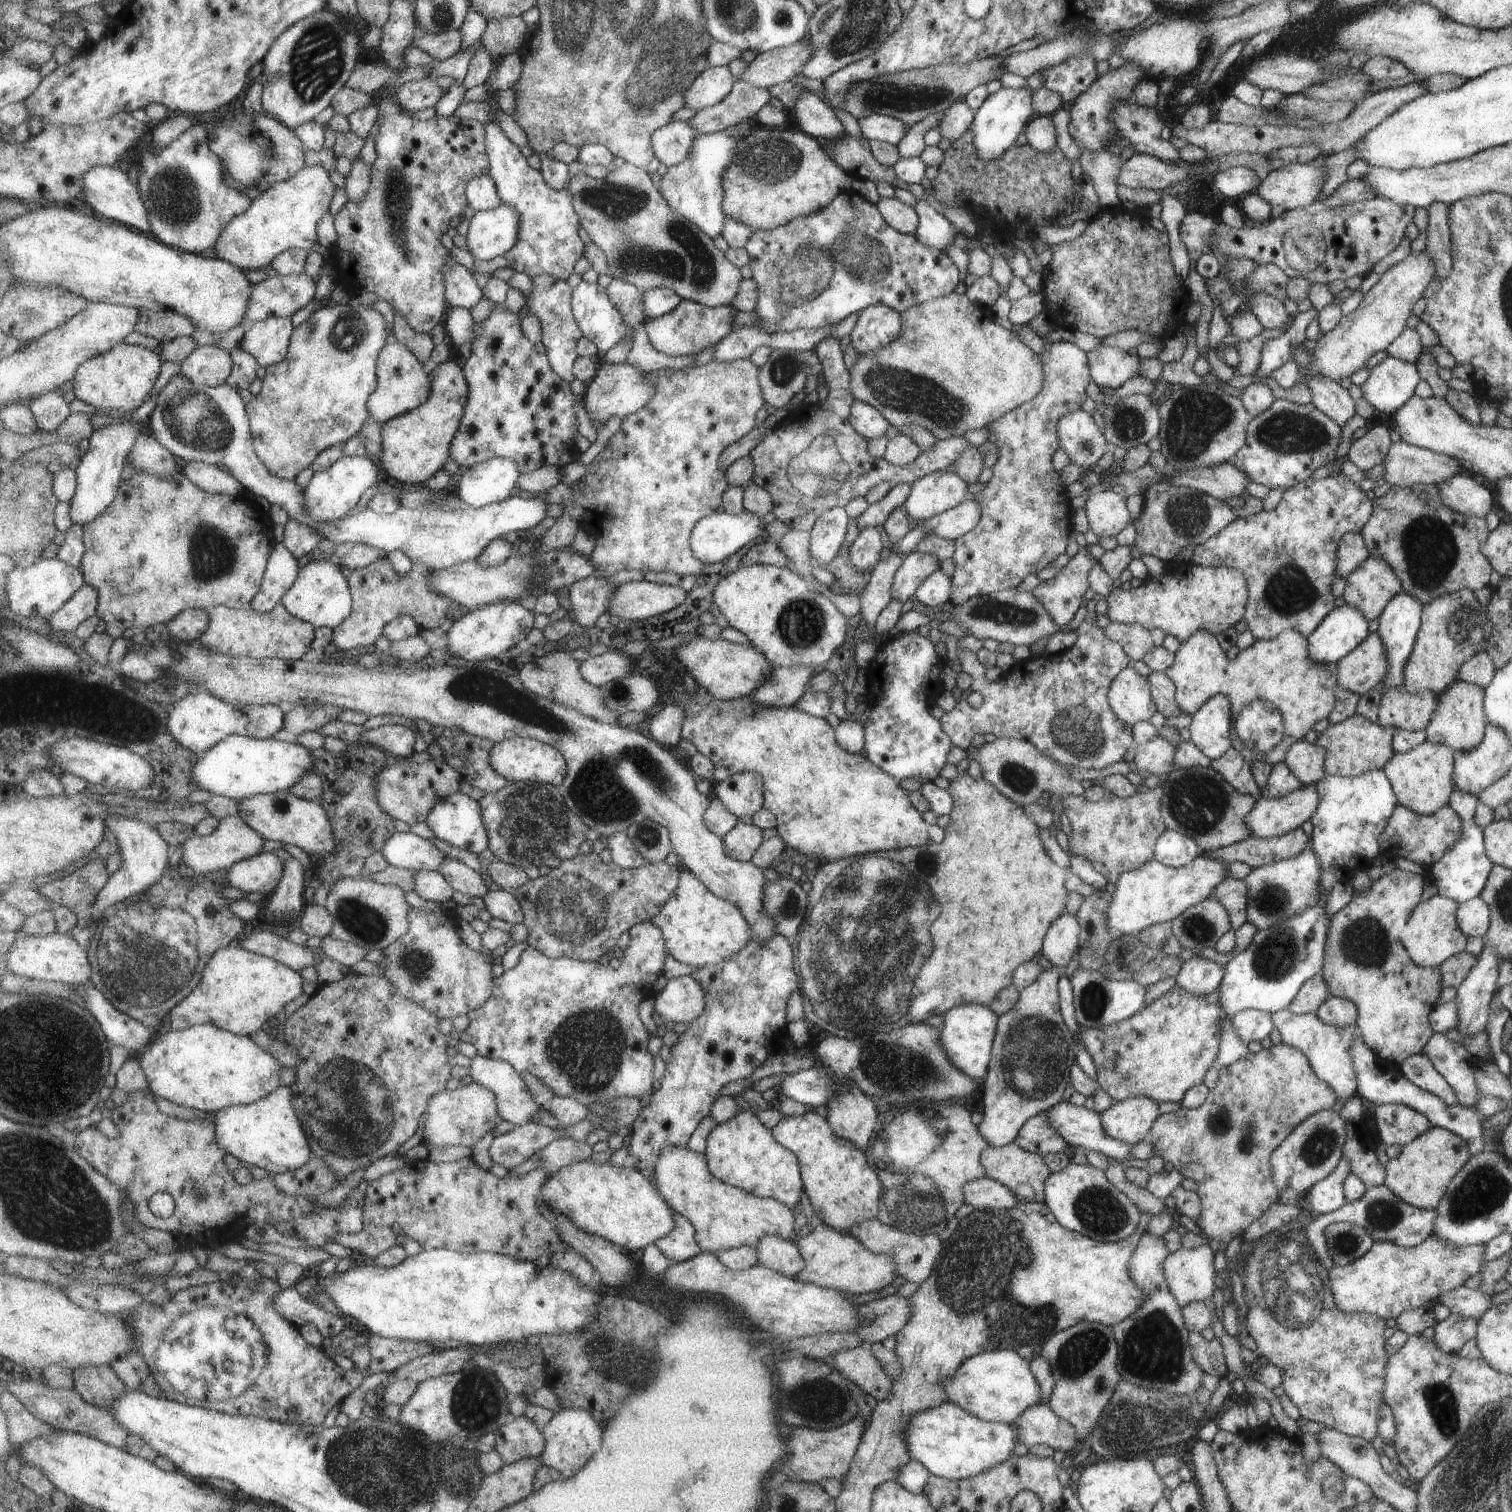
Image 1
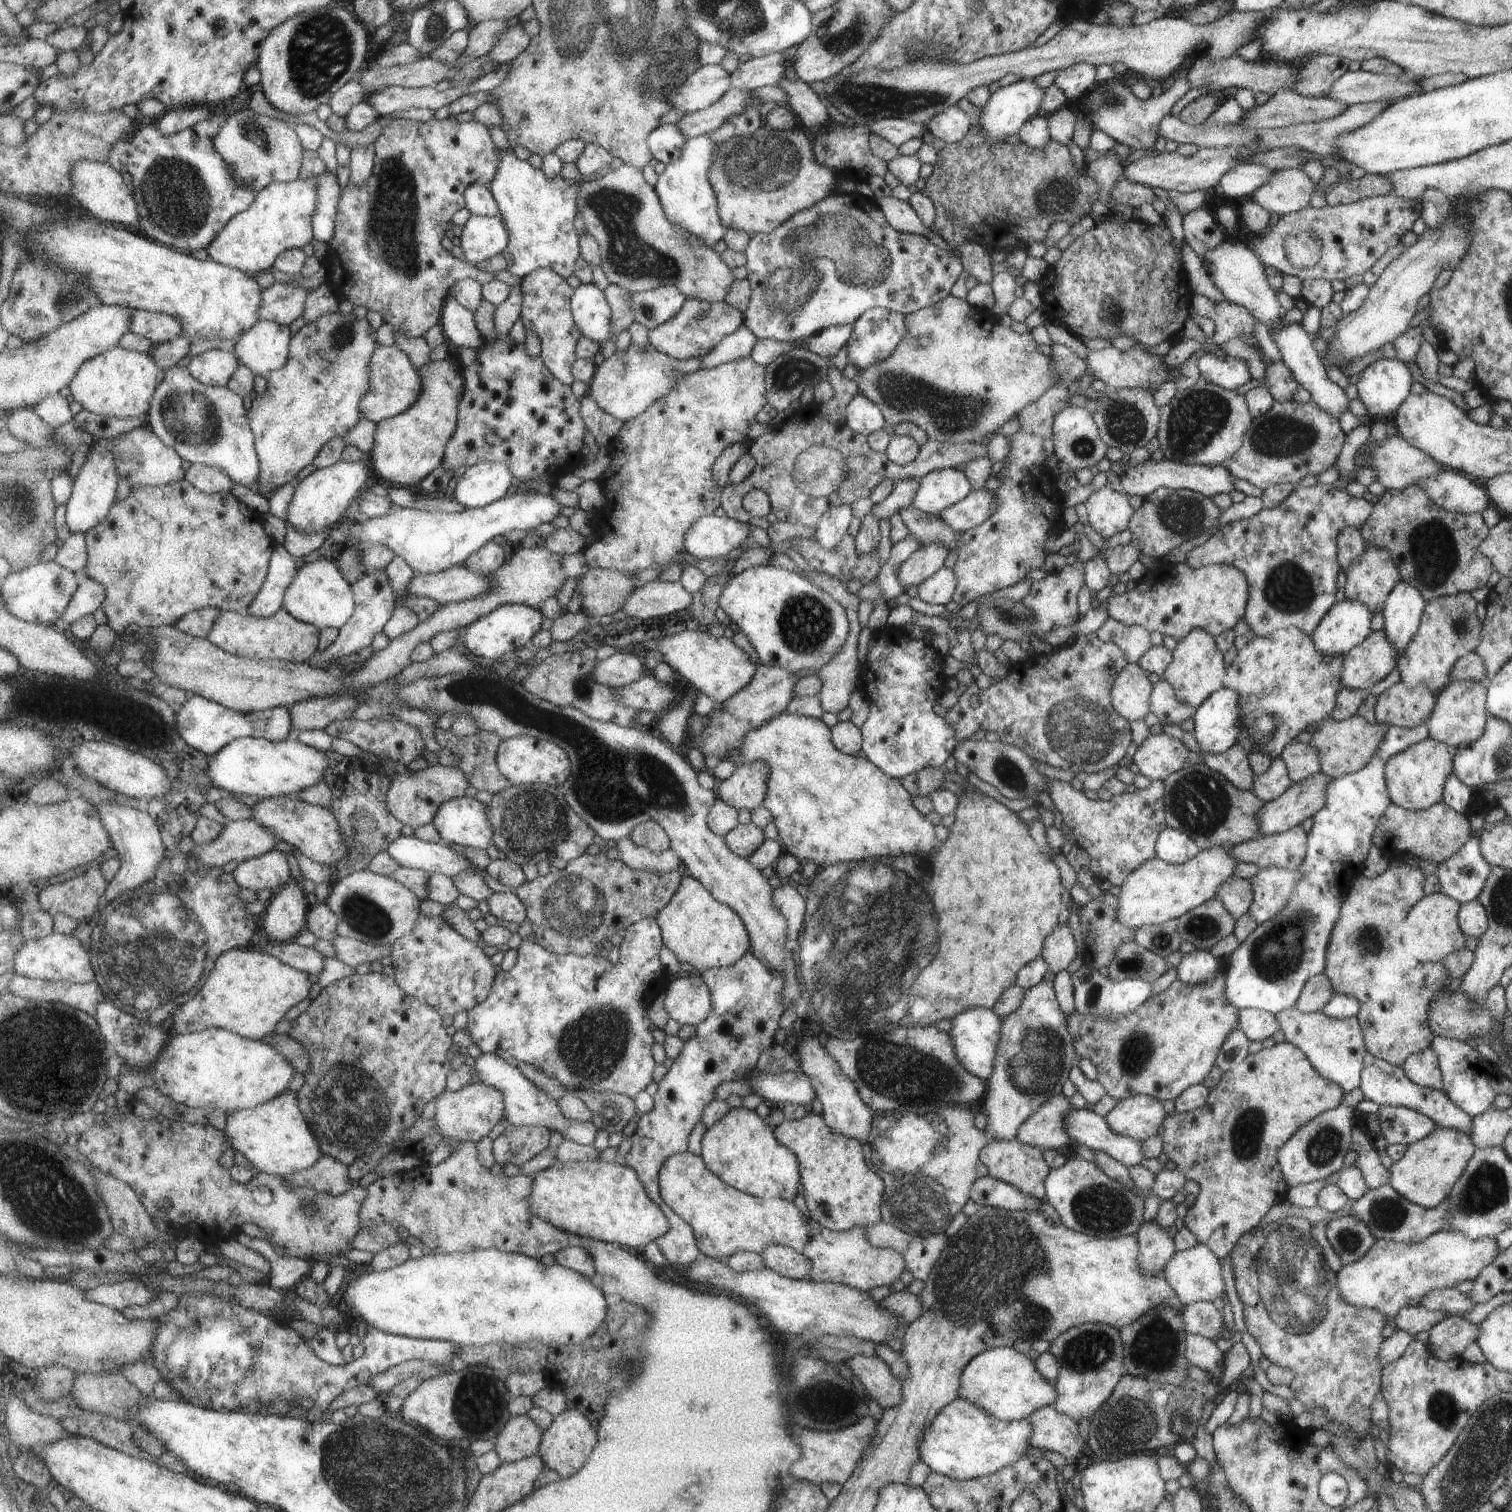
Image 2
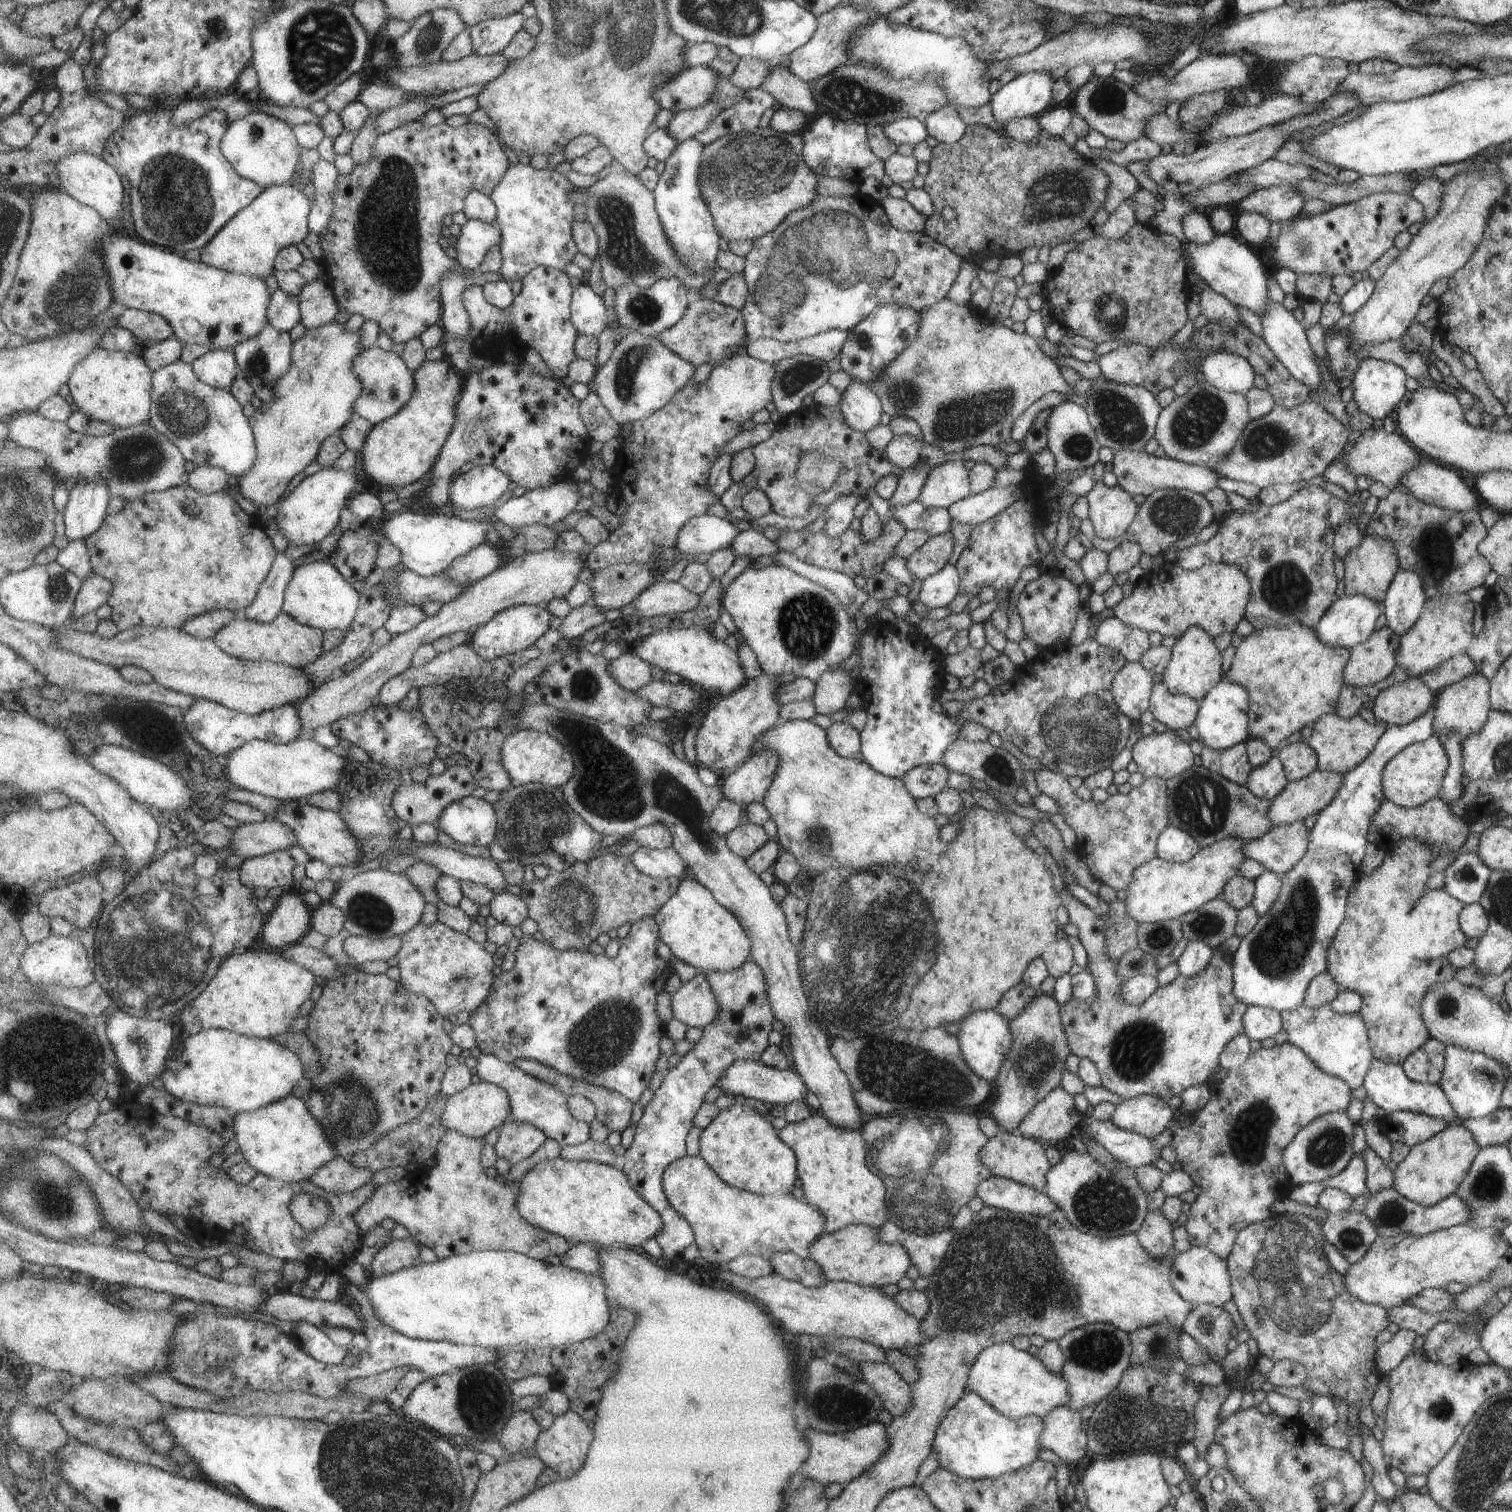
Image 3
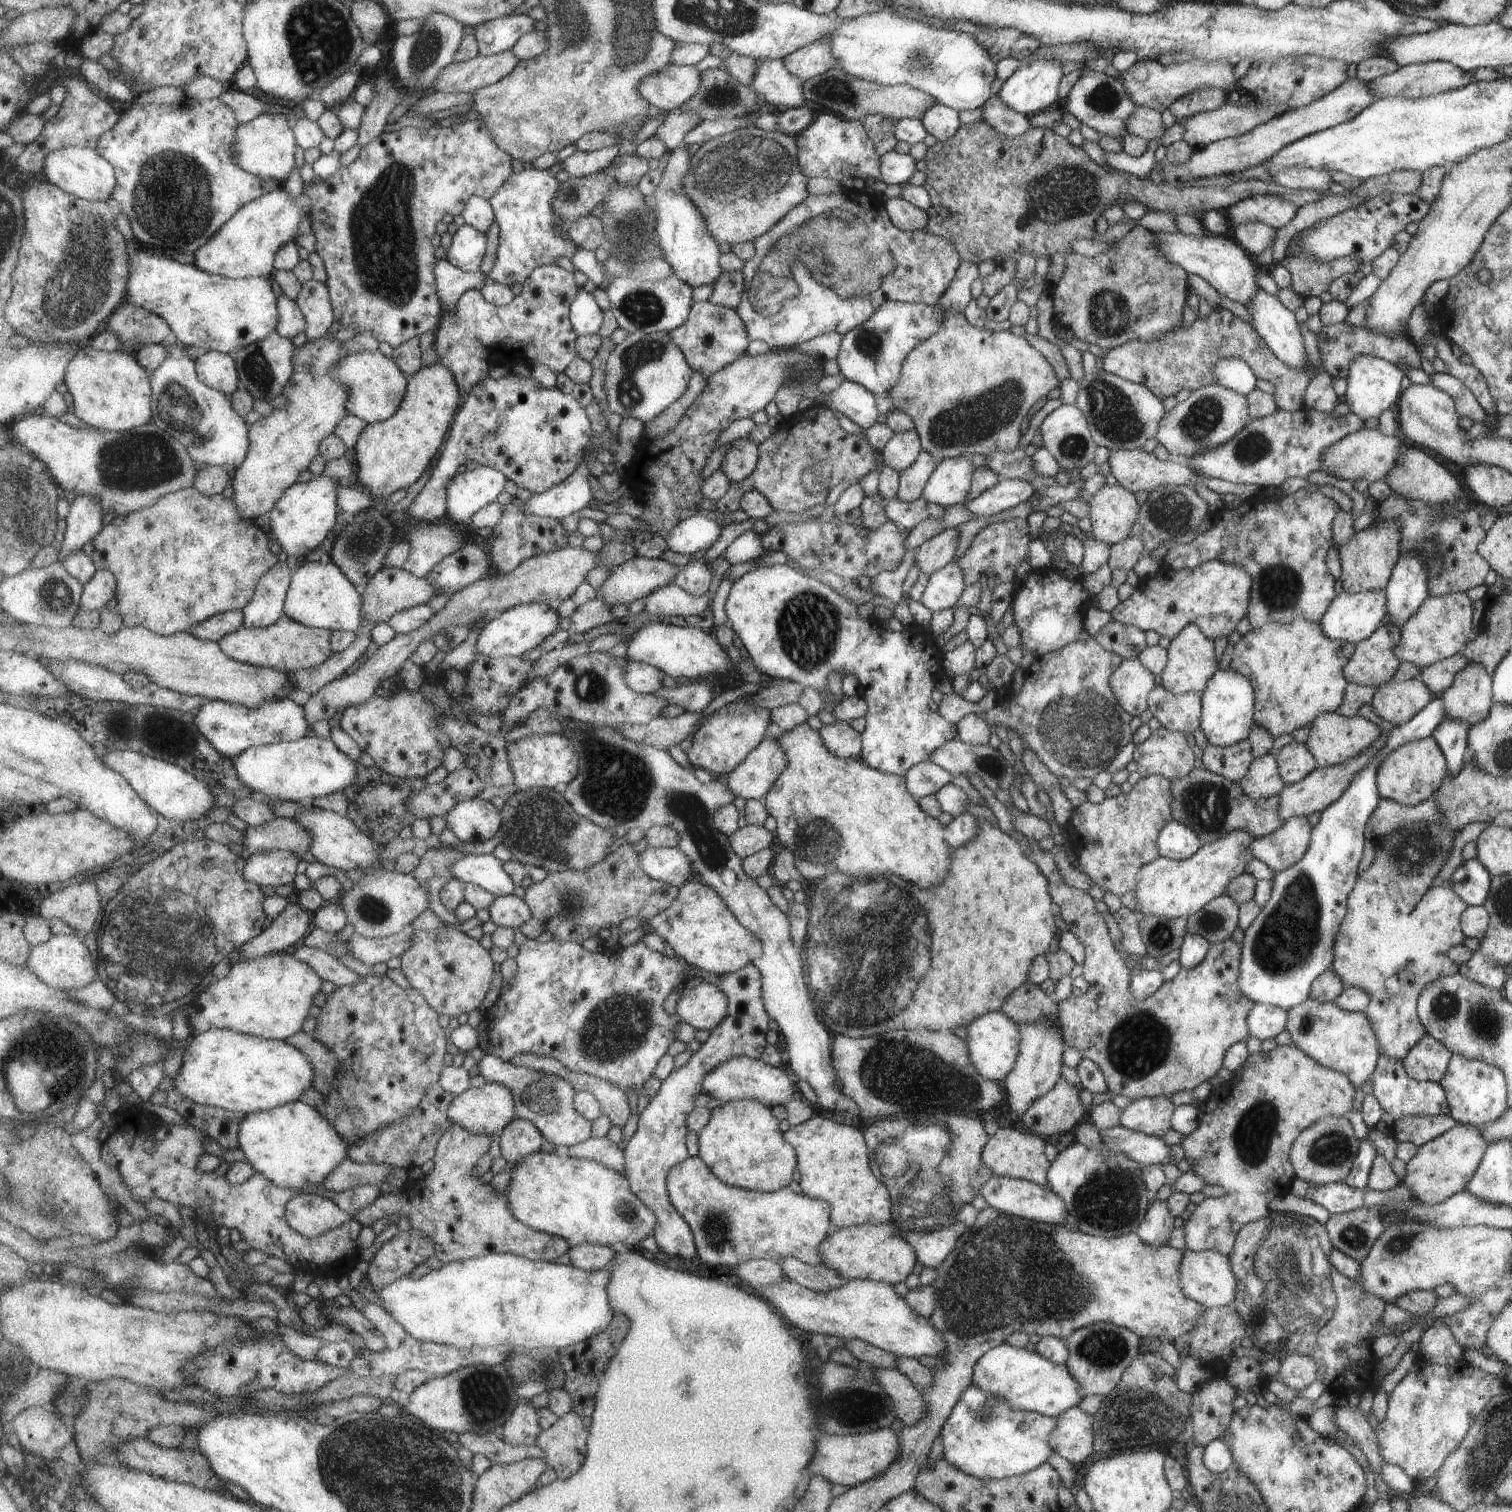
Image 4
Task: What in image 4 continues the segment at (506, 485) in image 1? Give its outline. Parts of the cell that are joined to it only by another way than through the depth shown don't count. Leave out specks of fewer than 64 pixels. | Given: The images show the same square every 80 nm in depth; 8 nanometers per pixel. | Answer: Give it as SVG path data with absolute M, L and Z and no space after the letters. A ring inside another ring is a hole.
M480 465L457 473L448 484L447 520L473 528L470 517L495 502L507 484L507 475L493 467Z

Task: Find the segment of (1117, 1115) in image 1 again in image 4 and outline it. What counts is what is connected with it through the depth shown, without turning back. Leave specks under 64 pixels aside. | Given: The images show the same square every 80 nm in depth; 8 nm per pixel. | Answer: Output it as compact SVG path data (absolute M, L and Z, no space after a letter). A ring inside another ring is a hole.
M1139 1097L1121 1111L1119 1122L1123 1128L1162 1137L1171 1129L1169 1118L1175 1108L1170 1097Z

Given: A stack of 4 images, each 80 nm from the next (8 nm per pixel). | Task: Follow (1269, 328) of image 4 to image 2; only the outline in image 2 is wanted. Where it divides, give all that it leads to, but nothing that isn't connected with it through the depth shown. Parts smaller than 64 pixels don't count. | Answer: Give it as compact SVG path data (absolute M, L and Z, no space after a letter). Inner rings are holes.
M1277 323L1275 330L1271 332L1270 338L1277 344L1277 348L1279 348L1279 352L1281 352L1281 361L1291 372L1294 380L1307 390L1310 395L1310 400L1315 402L1315 406L1318 406L1323 412L1330 414L1336 419L1338 419L1343 412L1349 410L1349 399L1347 399L1344 390L1338 388L1335 382L1331 382L1331 380L1327 378L1325 368L1322 366L1317 352L1313 349L1313 336L1306 334L1299 323L1285 324L1285 326L1279 326L1279 323Z

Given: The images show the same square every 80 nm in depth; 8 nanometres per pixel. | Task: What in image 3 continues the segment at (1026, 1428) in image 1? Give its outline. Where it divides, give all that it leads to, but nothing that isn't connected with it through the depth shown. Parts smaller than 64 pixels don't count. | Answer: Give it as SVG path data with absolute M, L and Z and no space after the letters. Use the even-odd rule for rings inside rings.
M1055 1406L1050 1413L1041 1416L1043 1431L1038 1443L1051 1450L1065 1462L1076 1462L1087 1450L1087 1436L1080 1412L1066 1406Z

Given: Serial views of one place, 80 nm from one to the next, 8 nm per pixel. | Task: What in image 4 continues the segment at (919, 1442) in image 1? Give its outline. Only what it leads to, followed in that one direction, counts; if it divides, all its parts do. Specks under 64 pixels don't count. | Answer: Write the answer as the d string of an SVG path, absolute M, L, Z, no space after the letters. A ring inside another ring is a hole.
M969 1385L959 1395L949 1416L942 1424L939 1438L942 1442L942 1457L965 1474L980 1479L1004 1479L1033 1470L1045 1463L1053 1453L1048 1435L1056 1428L1054 1417L1048 1417L1033 1411L1012 1409L1007 1401L996 1394L988 1393L978 1386Z

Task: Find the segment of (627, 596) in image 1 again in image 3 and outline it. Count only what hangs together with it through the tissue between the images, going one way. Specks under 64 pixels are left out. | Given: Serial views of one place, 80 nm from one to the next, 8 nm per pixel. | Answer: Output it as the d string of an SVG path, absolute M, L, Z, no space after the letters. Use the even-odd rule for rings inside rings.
M660 579L649 586L639 598L631 604L638 614L645 617L690 612L699 606L700 596L689 592L679 582L667 582Z

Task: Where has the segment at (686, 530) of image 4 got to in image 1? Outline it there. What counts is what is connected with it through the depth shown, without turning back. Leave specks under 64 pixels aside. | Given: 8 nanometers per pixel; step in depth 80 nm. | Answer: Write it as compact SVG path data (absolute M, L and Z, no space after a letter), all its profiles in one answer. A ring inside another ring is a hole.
M746 510L742 511L741 514L728 514L726 511L722 514L715 512L711 516L703 518L695 526L693 536L691 536L691 549L694 551L695 557L703 564L719 563L747 546L753 538L761 536L764 526L759 514L752 514Z

